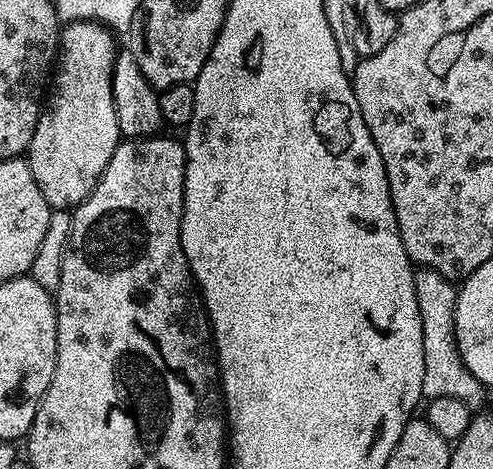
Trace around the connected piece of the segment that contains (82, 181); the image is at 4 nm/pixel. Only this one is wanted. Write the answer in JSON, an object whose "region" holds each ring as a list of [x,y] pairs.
{"region":[[[84,19],[78,23],[66,23],[59,31],[59,54],[55,59],[55,70],[51,75],[51,90],[47,95],[47,102],[41,108],[41,116],[37,119],[35,133],[29,142],[27,162],[43,197],[53,209],[75,209],[95,189],[95,185],[101,180],[103,169],[107,169],[107,161],[111,161],[111,153],[115,153],[117,144],[122,142],[123,136],[119,129],[119,121],[115,121],[115,97],[113,96],[113,67],[117,64],[117,52],[119,44],[116,43],[114,32],[101,23],[92,23],[90,19]]]}

